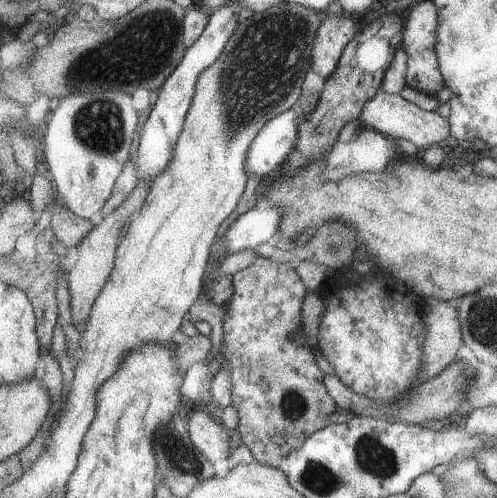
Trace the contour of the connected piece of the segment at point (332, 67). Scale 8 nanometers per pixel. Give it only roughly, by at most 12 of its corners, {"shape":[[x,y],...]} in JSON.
{"shape":[[333,14],[319,27],[312,70],[327,79],[355,38],[356,18]]}

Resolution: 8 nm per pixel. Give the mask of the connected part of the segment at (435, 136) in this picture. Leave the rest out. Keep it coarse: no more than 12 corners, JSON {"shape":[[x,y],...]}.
{"shape":[[380,91],[362,126],[420,152],[452,142],[450,120]]}

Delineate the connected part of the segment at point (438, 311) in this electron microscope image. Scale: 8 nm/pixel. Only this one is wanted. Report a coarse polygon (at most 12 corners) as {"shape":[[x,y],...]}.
{"shape":[[429,298],[418,384],[453,364],[465,344],[458,306]]}

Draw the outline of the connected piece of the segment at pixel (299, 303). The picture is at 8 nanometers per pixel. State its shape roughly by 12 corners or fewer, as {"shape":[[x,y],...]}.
{"shape":[[257,257],[225,306],[233,433],[279,467],[339,406],[309,290]]}

